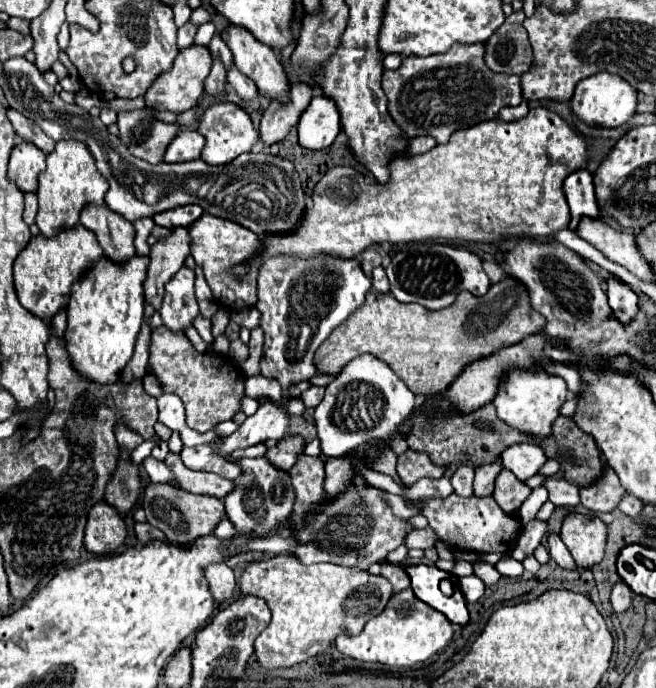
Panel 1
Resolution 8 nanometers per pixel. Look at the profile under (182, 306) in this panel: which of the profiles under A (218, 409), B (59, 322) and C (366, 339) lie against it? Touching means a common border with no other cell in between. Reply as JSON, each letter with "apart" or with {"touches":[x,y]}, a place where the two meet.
{"A":{"touches":[171,329]},"B":"apart","C":"apart"}

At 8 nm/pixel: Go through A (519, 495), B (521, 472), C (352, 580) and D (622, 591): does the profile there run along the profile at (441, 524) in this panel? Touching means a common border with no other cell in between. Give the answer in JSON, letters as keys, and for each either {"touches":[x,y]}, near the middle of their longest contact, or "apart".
{"A":{"touches":[501,507]},"B":"apart","C":"apart","D":"apart"}

